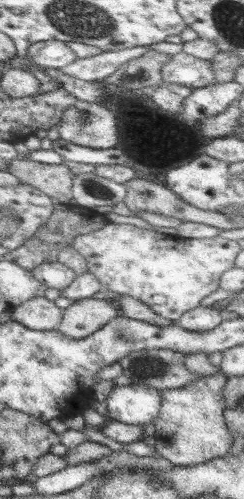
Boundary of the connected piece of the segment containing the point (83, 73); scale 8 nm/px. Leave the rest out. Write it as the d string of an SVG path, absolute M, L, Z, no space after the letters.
M134 47L121 51L106 51L100 55L76 58L72 63L61 68L63 75L74 77L86 82L100 82L128 60L137 59L148 52L149 47Z

